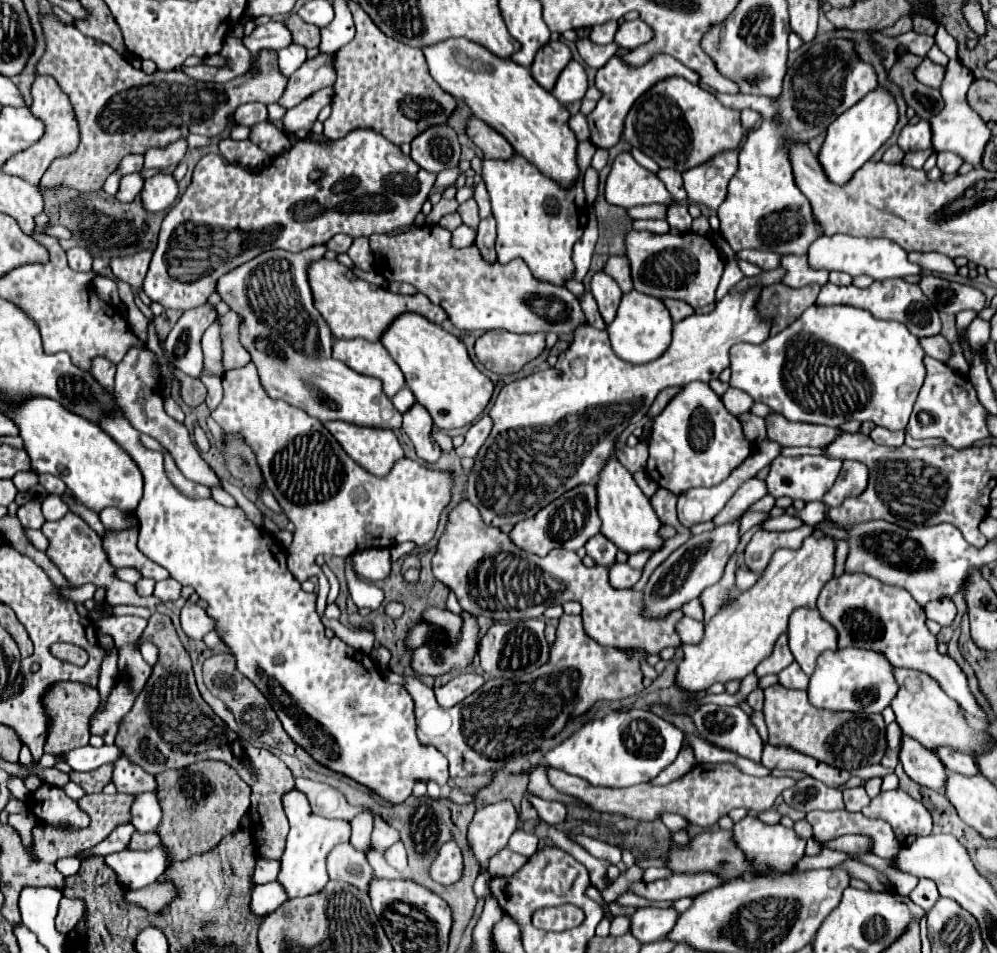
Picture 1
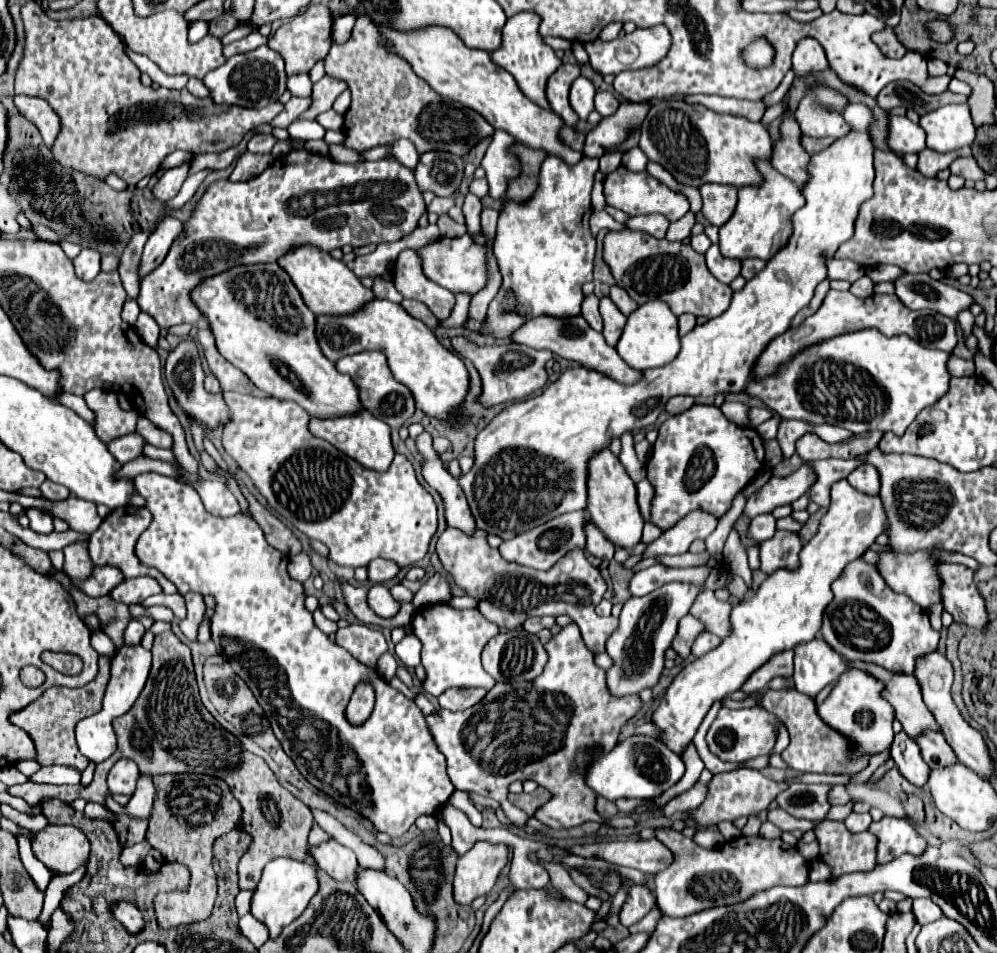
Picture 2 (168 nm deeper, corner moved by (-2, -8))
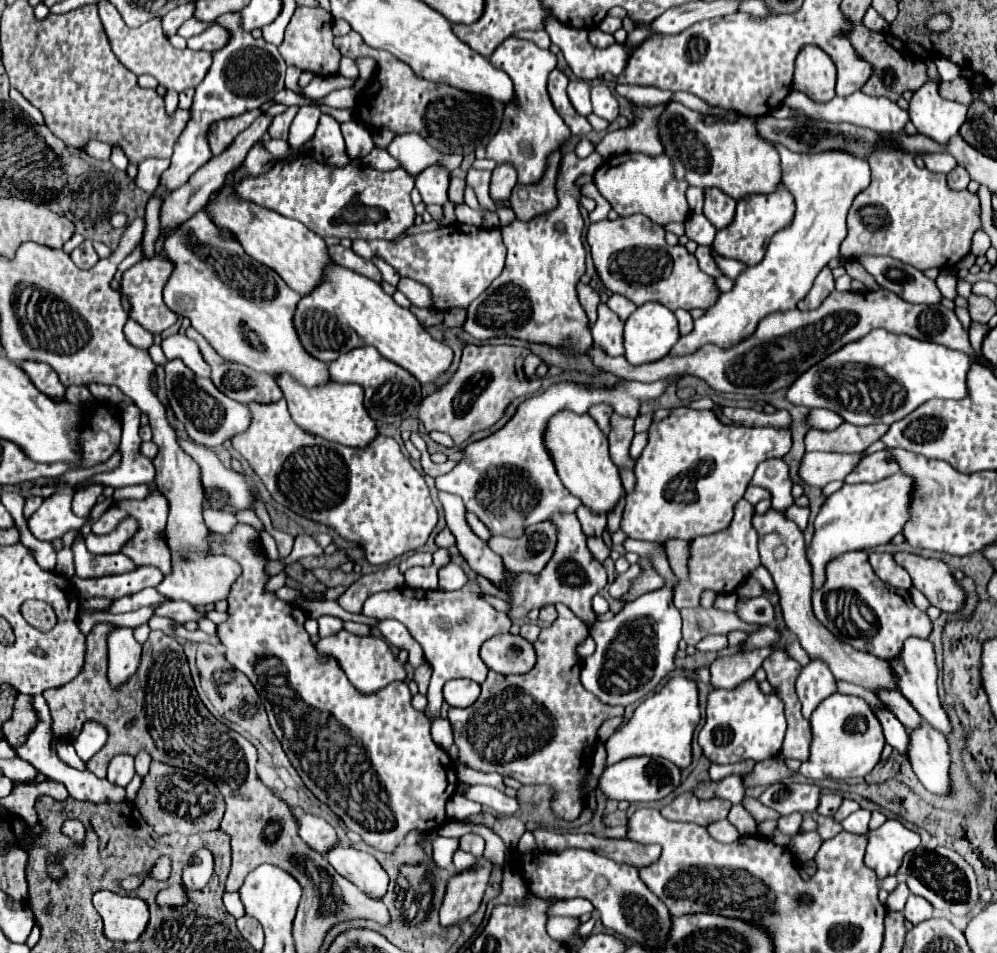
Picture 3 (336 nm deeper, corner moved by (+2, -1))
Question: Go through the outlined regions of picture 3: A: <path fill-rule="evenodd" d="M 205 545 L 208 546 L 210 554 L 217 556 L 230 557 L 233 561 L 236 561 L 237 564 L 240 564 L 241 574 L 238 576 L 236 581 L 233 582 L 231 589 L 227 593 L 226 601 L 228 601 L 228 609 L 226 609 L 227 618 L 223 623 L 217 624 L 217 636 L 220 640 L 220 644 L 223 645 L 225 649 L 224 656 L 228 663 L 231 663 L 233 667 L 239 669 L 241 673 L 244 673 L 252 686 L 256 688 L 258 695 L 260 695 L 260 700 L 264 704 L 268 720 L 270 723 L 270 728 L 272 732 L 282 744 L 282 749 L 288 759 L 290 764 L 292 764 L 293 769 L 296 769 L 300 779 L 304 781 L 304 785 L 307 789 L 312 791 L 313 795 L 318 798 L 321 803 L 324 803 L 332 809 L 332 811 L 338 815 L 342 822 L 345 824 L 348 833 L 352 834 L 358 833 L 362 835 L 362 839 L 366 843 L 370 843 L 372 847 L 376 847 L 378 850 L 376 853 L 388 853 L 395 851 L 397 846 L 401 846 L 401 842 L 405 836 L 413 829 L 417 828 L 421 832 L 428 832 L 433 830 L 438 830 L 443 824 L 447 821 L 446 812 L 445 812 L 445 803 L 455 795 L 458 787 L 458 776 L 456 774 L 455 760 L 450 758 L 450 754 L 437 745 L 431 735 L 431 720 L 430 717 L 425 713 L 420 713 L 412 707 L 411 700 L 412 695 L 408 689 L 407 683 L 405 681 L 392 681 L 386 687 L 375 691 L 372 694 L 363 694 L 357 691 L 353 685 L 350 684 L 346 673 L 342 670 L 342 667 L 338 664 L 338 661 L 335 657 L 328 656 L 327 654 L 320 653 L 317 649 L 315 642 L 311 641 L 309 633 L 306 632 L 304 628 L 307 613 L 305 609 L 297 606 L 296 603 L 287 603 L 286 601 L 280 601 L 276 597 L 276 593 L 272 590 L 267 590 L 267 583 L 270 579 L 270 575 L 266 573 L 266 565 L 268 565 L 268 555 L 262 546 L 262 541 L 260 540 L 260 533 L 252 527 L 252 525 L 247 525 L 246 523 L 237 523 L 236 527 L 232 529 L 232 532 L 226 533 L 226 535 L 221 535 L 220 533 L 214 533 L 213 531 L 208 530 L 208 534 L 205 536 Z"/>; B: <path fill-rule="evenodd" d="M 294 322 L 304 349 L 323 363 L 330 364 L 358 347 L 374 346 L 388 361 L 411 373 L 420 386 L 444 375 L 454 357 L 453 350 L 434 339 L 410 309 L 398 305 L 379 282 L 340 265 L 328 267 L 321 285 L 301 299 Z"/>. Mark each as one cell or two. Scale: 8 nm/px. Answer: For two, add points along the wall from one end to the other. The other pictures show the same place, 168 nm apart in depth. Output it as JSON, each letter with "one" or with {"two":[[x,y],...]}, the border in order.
{"A":"one","B":"one"}

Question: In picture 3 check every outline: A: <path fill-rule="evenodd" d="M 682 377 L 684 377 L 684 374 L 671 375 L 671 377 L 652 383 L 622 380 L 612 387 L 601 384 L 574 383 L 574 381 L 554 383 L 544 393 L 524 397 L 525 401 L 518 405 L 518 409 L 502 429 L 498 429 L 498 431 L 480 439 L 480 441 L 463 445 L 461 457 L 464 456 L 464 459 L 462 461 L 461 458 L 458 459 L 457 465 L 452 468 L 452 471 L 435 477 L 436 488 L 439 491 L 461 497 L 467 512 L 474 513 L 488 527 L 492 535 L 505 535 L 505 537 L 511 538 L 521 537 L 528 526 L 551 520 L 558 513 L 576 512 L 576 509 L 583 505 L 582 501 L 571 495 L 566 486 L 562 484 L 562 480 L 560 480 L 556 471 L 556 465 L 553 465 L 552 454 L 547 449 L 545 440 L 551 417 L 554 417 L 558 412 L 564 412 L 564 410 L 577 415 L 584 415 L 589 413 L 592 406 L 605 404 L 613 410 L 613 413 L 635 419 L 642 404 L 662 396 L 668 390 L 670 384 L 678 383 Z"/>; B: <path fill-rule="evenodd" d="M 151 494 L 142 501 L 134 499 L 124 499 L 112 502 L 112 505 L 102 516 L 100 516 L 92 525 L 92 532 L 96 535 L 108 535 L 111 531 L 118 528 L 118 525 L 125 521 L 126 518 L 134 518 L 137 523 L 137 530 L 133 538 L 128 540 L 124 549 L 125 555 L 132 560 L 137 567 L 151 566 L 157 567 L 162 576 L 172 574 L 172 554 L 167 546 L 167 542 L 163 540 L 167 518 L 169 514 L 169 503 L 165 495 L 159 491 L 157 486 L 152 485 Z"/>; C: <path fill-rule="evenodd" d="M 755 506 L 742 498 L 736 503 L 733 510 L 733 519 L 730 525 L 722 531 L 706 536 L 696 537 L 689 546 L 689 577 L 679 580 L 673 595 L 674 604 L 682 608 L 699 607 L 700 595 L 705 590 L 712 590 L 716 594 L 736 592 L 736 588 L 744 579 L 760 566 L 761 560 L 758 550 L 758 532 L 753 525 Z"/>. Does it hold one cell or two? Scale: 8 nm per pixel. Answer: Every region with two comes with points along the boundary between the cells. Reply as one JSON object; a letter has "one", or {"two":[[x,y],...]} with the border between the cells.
{"A":"one","B":"one","C":"one"}

